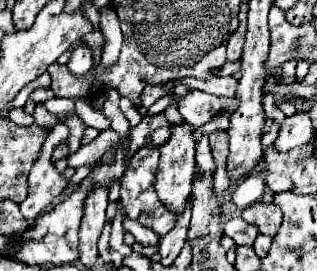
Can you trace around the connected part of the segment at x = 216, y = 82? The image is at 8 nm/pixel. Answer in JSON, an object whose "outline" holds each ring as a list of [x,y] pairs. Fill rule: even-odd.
{"outline":[[[212,75],[210,79],[184,79],[182,83],[186,83],[190,89],[200,89],[206,93],[212,93],[216,97],[232,97],[236,93],[236,79],[230,77],[216,77]]]}

